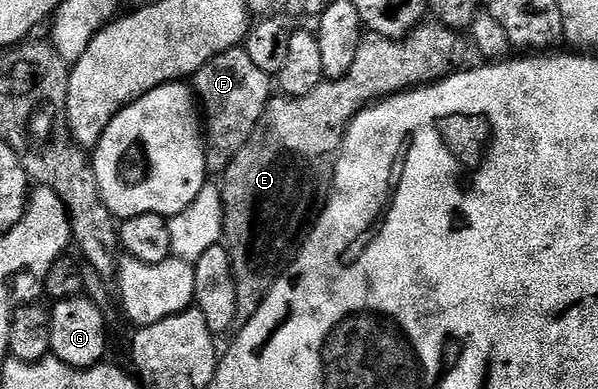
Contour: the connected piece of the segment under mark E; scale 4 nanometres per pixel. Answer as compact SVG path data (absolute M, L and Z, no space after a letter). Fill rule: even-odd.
M422 23L418 25L416 29L412 29L407 36L400 39L384 37L378 33L366 32L359 43L359 51L355 54L355 63L351 63L351 68L347 71L347 75L343 75L343 79L335 79L334 81L324 80L319 87L315 87L315 91L311 91L311 95L303 95L302 97L274 95L270 97L267 107L263 111L263 115L255 127L255 131L251 131L251 139L247 139L247 143L243 143L243 147L239 147L235 159L231 159L227 171L219 181L221 198L223 199L223 211L225 212L223 215L223 227L225 228L223 244L233 264L235 311L237 312L238 326L247 324L255 315L255 311L259 311L263 299L267 299L271 287L275 287L275 283L285 274L285 270L289 268L289 264L293 261L293 258L296 257L297 254L300 253L301 248L305 246L305 241L309 237L309 232L313 230L313 226L317 224L318 219L321 217L321 212L323 212L325 206L328 205L329 195L333 192L333 172L337 166L337 154L341 152L341 144L345 138L345 132L349 130L349 124L351 124L364 109L369 108L370 105L379 101L384 101L387 97L393 97L397 93L404 93L423 85L431 85L434 81L441 81L444 77L450 77L453 73L458 72L458 70L466 64L465 56L471 53L470 42L456 29L448 29L446 25L440 23L429 24L430 23Z

